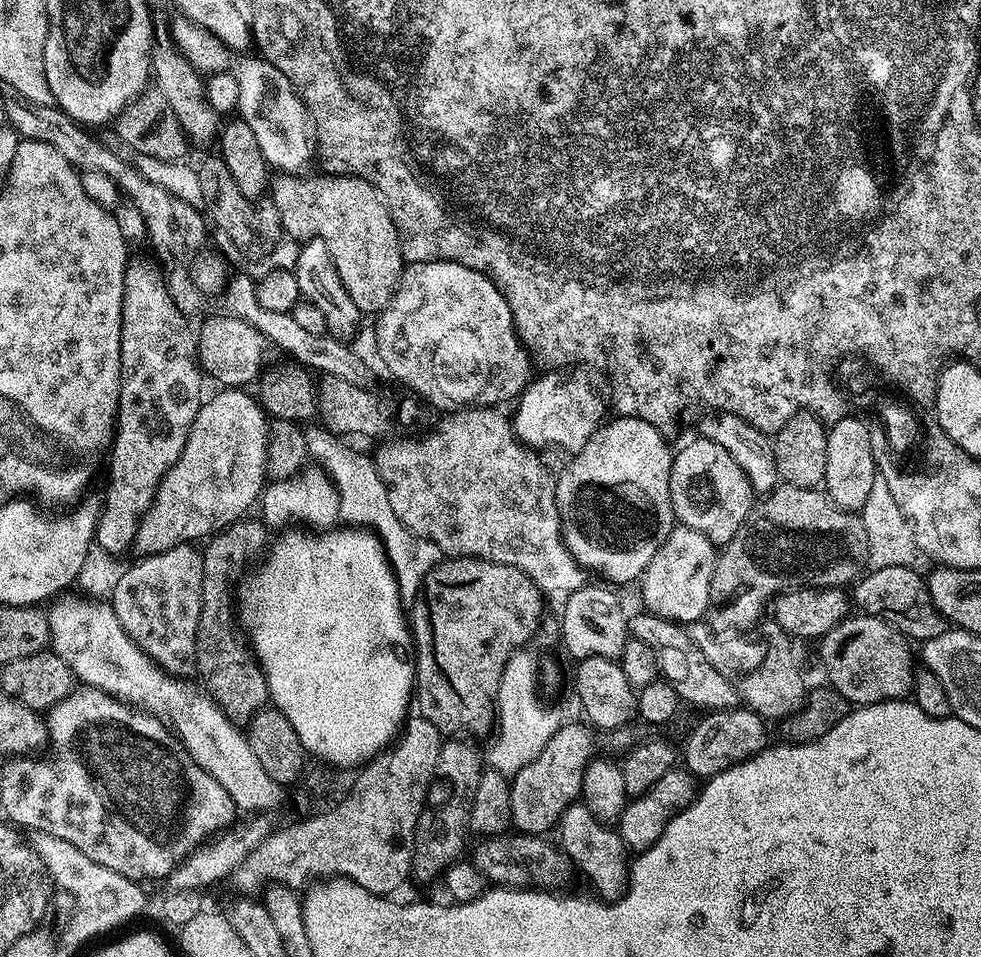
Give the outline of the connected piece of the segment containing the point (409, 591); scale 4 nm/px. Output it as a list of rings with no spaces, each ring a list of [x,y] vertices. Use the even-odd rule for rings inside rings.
[[[332,446],[326,449],[324,454],[323,471],[329,476],[339,494],[339,519],[347,525],[364,527],[376,532],[395,574],[401,599],[406,602],[415,600],[430,570],[441,563],[440,548],[413,534],[394,513],[385,482],[369,455],[367,457],[344,446]]]

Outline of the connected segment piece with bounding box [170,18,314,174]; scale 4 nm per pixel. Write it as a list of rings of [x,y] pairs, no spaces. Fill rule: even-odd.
[[[176,18],[173,22],[170,40],[186,62],[201,74],[215,74],[230,69],[232,77],[238,82],[236,112],[239,119],[244,120],[250,130],[254,130],[258,150],[262,150],[262,158],[268,163],[269,169],[280,174],[307,173],[308,159],[314,156],[308,111],[292,91],[288,79],[274,65],[263,58],[236,60],[232,64],[233,53],[222,41],[214,38],[205,28],[183,18]]]

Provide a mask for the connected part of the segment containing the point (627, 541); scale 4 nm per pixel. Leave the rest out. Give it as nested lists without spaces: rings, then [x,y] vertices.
[[[616,416],[609,419],[607,423],[596,429],[595,434],[586,442],[586,446],[581,452],[575,453],[571,457],[572,460],[564,469],[561,470],[560,476],[555,477],[556,486],[556,509],[560,515],[560,534],[564,538],[564,544],[570,550],[570,554],[576,560],[581,568],[589,573],[597,572],[600,576],[605,576],[613,585],[628,584],[639,581],[641,574],[646,570],[646,566],[650,566],[650,558],[654,558],[654,554],[658,554],[658,550],[662,546],[662,542],[666,542],[666,538],[670,538],[670,530],[675,528],[678,521],[674,514],[674,506],[670,498],[670,470],[672,469],[673,449],[668,449],[664,445],[665,436],[661,429],[650,426],[645,420],[639,420],[633,416]]]

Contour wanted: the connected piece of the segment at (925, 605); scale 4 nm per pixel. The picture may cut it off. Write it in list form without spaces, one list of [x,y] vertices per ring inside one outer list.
[[[886,566],[861,575],[855,581],[850,596],[861,613],[877,616],[890,626],[897,628],[903,636],[912,642],[923,642],[938,638],[938,634],[949,631],[950,625],[944,615],[934,606],[928,593],[928,582],[923,575],[919,576],[912,566]]]

